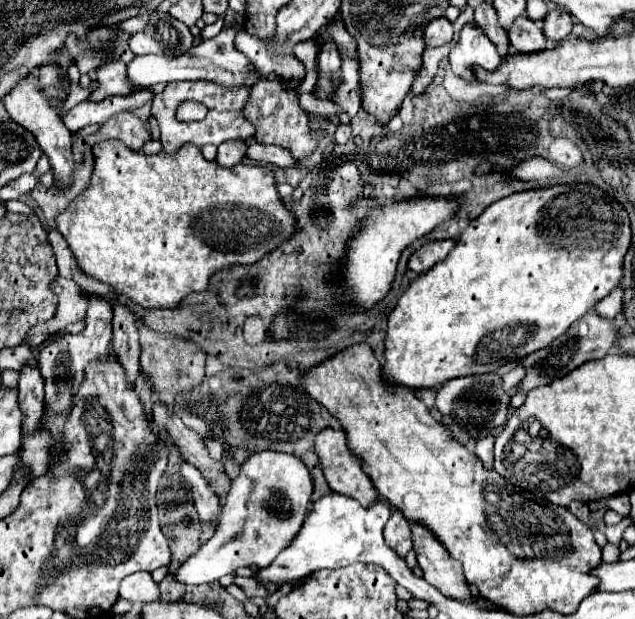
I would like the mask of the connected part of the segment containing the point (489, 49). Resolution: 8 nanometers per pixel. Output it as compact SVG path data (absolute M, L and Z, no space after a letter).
M464 25L460 31L458 43L450 51L450 69L454 75L468 83L476 83L474 67L484 67L488 71L494 71L500 63L502 57L498 57L498 51L494 49L494 43L480 33L480 29Z

